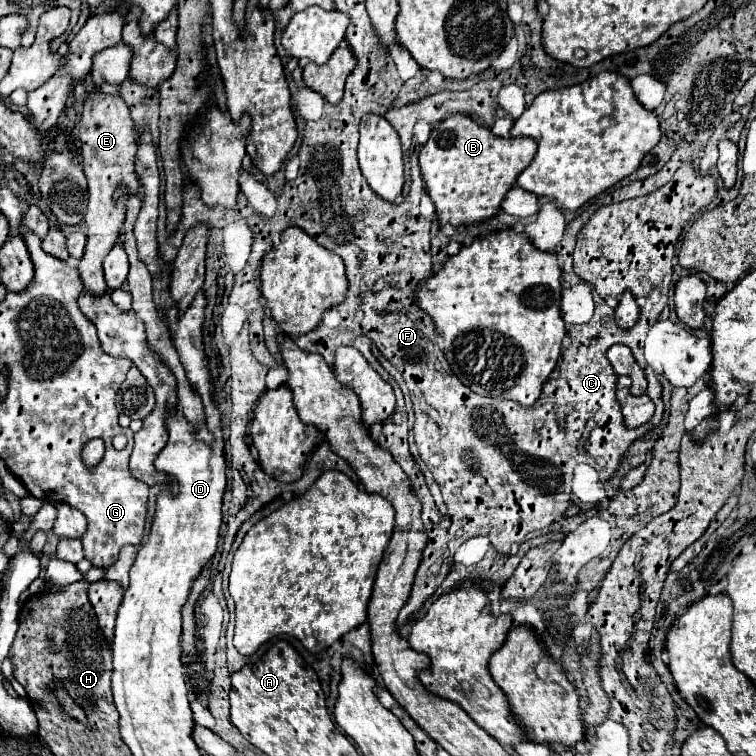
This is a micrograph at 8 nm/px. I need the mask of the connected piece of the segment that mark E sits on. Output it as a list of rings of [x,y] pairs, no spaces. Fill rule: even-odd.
[[[104,83],[100,86],[101,92],[90,92],[84,98],[82,118],[80,118],[80,142],[82,142],[82,160],[84,172],[88,178],[88,210],[84,216],[88,228],[88,242],[84,258],[80,260],[80,278],[82,284],[94,292],[102,294],[106,290],[102,260],[112,250],[120,236],[120,228],[124,222],[124,202],[114,202],[114,192],[120,184],[126,184],[130,190],[138,192],[138,176],[134,172],[134,158],[136,158],[136,130],[130,118],[130,110],[120,96],[120,86]]]

